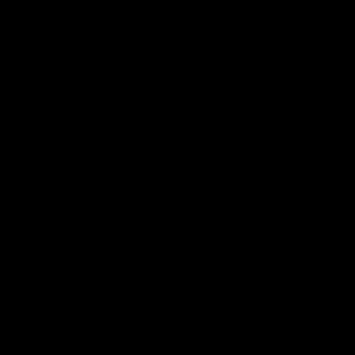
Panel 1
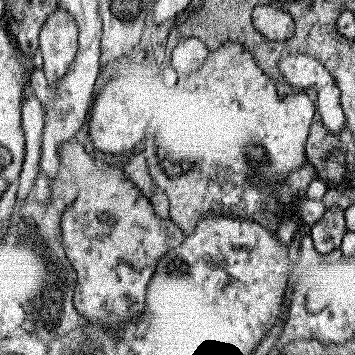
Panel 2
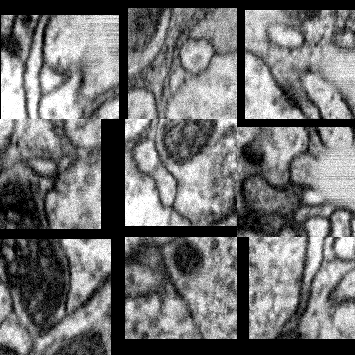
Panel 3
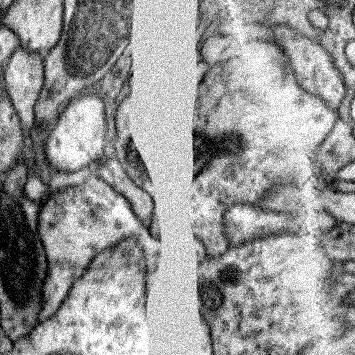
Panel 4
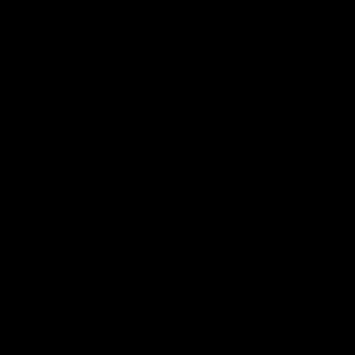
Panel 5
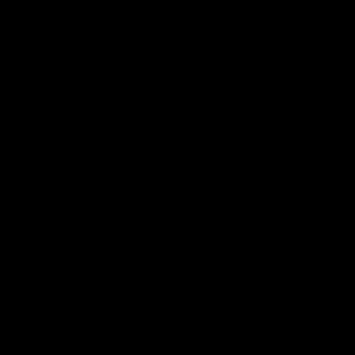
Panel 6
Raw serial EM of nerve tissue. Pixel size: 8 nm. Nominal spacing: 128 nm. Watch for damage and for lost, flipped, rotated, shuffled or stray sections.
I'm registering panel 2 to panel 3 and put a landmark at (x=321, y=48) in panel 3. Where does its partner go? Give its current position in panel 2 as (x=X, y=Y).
(x=313, y=39)

